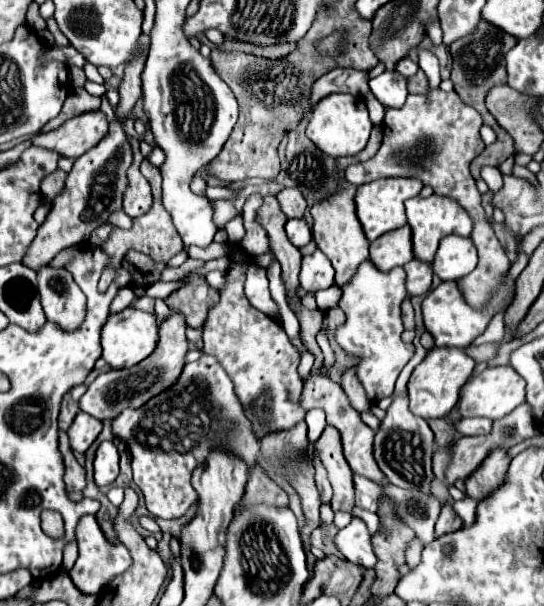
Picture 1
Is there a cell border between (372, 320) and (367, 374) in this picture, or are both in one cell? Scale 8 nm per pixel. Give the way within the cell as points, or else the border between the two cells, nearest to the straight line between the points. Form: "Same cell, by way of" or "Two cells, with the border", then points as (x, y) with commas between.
Same cell, by way of (373, 375)

